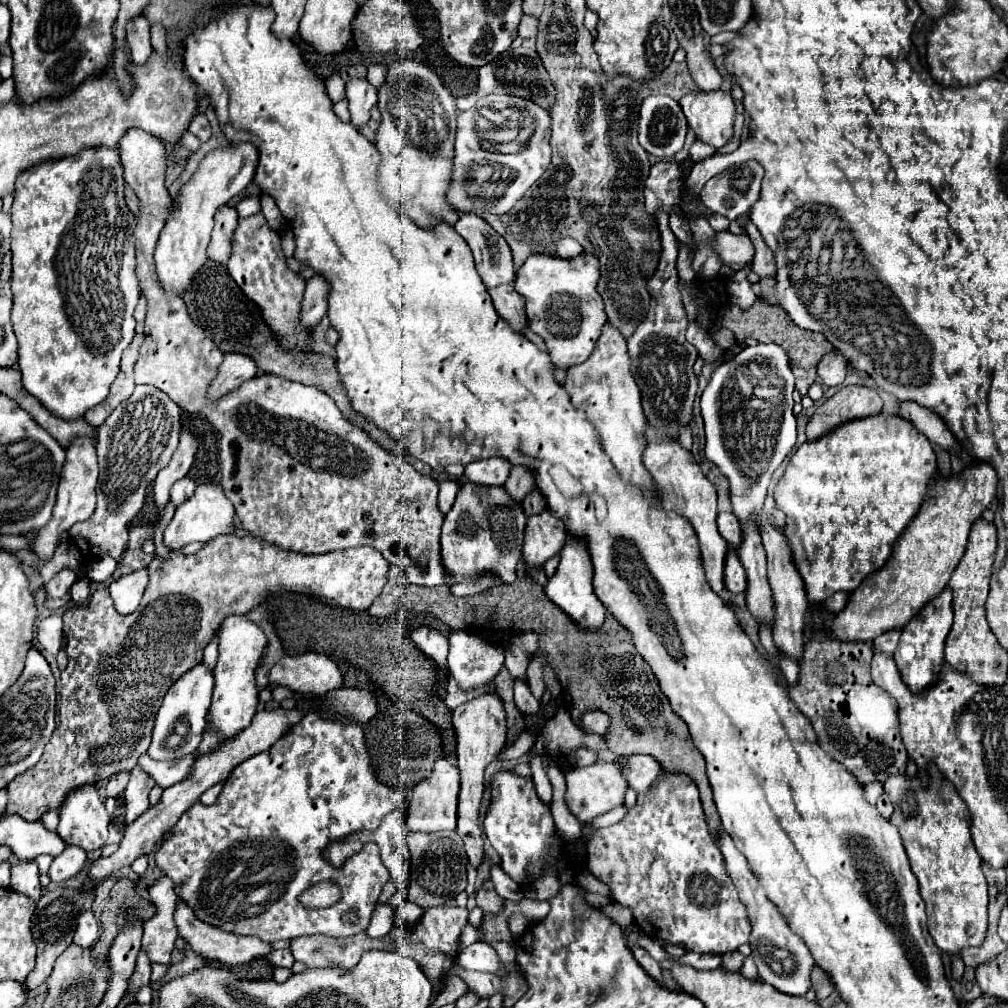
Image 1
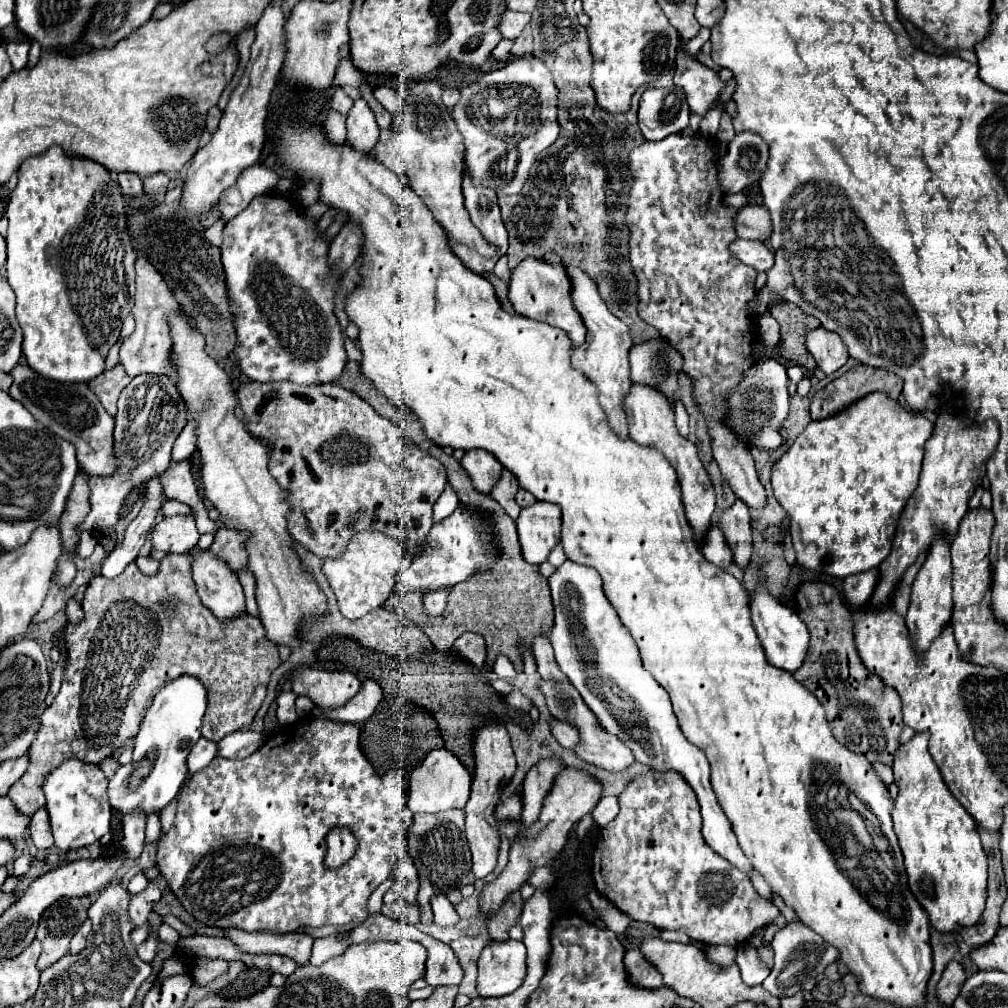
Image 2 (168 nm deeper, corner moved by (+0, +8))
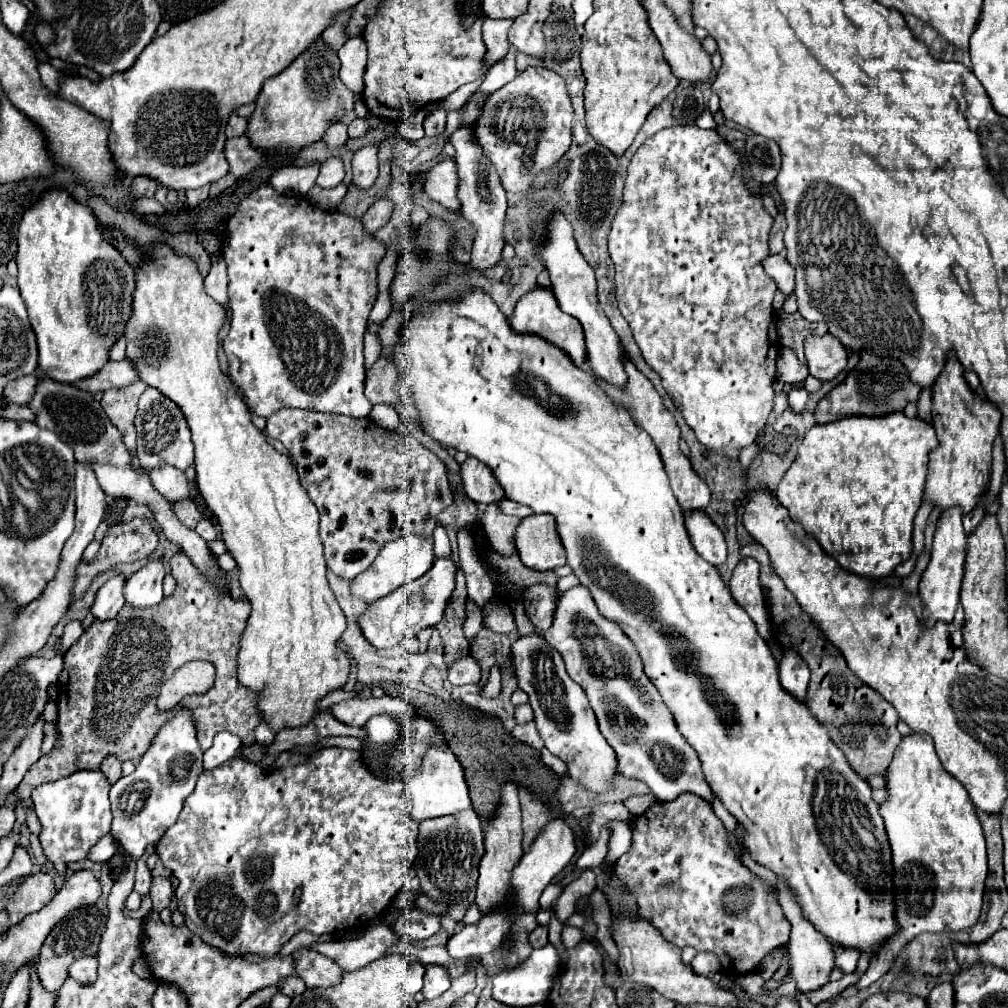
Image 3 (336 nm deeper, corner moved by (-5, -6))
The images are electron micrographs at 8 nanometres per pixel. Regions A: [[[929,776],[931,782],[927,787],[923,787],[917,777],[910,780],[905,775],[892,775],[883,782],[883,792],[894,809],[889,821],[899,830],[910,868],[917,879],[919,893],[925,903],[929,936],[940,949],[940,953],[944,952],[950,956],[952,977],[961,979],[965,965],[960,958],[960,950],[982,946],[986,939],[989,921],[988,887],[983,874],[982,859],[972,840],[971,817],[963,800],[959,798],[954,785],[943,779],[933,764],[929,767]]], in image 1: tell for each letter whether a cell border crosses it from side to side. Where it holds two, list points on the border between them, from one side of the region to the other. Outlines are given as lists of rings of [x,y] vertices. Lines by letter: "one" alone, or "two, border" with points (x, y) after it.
A: one

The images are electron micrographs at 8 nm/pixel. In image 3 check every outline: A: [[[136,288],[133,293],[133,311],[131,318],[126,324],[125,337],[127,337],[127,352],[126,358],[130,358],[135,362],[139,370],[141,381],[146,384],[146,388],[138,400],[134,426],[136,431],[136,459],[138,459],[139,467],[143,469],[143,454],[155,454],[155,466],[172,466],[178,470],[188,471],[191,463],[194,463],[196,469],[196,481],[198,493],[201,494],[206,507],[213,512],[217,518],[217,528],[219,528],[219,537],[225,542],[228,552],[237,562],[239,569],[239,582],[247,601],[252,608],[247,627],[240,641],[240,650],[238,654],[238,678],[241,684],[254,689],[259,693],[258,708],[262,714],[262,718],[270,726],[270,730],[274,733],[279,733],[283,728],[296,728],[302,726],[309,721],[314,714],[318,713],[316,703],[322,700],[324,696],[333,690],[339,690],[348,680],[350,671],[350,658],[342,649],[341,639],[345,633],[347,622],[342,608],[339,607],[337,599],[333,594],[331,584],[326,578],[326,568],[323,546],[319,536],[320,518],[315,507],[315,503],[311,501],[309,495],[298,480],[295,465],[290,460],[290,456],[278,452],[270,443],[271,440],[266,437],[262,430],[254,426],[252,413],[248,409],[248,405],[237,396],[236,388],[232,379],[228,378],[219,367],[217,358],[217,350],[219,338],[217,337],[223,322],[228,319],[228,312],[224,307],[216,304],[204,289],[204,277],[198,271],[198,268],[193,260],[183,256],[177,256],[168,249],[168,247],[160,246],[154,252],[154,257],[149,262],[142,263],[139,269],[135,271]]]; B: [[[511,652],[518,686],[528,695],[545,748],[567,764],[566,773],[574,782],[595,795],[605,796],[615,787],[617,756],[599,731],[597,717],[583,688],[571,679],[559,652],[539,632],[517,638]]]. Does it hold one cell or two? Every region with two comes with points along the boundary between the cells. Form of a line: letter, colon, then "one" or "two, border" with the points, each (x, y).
A: two, border (146, 387), (156, 387), (181, 410), (191, 434), (194, 462)
B: one

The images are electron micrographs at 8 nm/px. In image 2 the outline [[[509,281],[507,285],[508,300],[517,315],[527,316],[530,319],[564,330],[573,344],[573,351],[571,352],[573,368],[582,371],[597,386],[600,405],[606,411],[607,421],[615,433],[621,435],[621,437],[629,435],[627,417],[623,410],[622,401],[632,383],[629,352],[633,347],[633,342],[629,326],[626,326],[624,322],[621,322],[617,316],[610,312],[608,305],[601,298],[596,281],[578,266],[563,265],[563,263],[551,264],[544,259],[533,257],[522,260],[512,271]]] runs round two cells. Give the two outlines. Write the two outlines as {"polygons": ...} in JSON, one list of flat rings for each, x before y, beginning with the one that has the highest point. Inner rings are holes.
{"polygons":[[[528,257,514,268,509,281,507,285,508,300,517,315,527,316,530,319,564,330,564,333,570,337,573,347,578,347,584,343,586,330,580,314,572,305,570,279,568,279,563,263,551,264,544,259]],[[565,265,566,274,570,279,570,296,572,305,576,308,586,330,586,339,582,345,573,347,571,362,573,368,582,371,586,377,597,386,599,402,606,411,607,421,615,433,625,437,629,435,627,417,623,410,622,401,626,396,631,379,629,352,633,347,629,326,621,322,610,312,608,305,602,300,596,281,578,266]]]}

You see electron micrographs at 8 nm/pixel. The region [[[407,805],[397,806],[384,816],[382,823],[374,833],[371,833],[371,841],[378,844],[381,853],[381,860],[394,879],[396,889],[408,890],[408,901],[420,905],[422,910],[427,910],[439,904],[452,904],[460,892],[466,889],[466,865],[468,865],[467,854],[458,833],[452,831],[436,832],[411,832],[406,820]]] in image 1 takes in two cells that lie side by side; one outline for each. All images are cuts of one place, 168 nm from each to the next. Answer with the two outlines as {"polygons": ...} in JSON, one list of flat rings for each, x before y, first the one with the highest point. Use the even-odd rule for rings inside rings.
{"polygons":[[[407,805,397,806,384,816,371,841,378,844,381,860,394,879,396,889,409,891,411,852,408,846,409,829,406,820]],[[452,831,411,832,408,846,411,852,408,901,427,910,439,904,452,904,460,892,466,889,467,854,458,833]]]}

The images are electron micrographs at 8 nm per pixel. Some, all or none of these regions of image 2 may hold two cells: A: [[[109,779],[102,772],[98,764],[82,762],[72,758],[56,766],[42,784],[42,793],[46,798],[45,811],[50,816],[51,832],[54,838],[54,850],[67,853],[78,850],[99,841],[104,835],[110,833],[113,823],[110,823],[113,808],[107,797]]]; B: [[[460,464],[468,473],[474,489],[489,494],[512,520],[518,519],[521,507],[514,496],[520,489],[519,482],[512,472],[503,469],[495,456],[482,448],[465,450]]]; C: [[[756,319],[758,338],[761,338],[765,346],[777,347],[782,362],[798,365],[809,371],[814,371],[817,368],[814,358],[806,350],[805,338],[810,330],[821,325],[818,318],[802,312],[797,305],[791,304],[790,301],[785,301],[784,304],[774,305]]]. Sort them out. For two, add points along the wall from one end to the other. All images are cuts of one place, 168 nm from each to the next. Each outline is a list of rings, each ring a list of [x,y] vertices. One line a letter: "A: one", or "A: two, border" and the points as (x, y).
A: one
B: two, border (503, 469), (497, 481), (489, 493)
C: two, border (769, 311), (779, 325), (780, 337), (776, 344), (777, 346)

